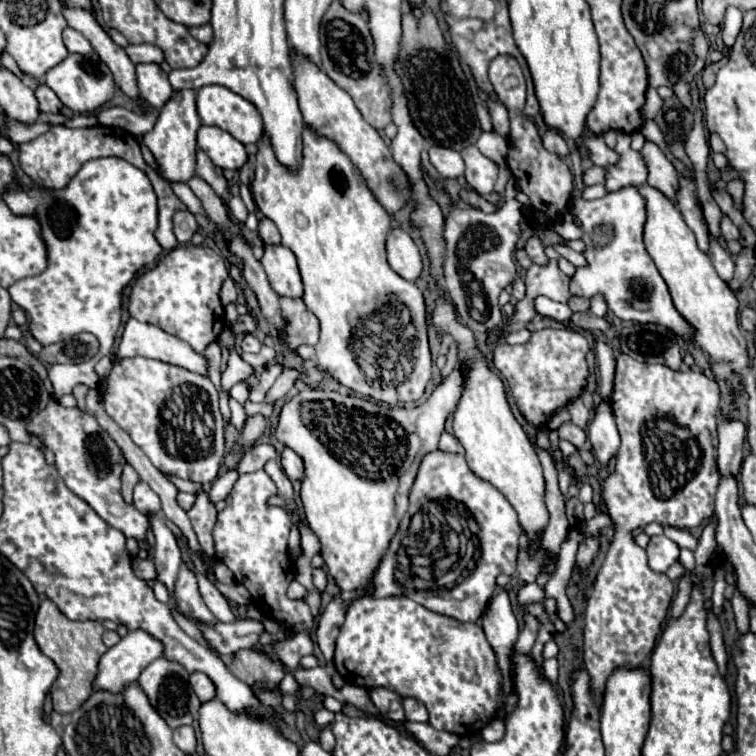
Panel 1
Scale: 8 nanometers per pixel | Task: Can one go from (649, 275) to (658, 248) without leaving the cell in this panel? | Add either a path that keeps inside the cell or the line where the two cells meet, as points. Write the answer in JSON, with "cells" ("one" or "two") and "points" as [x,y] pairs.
{"cells":"two","points":[[646,211],[646,222],[643,230],[644,245],[649,256],[653,259],[657,270],[661,273],[663,280],[667,283],[675,306]]}

